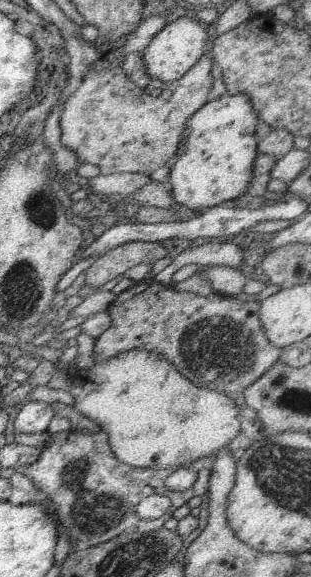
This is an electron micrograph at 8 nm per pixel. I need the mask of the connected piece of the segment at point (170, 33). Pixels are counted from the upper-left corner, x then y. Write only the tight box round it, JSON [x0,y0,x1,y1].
[142,17,208,84]

